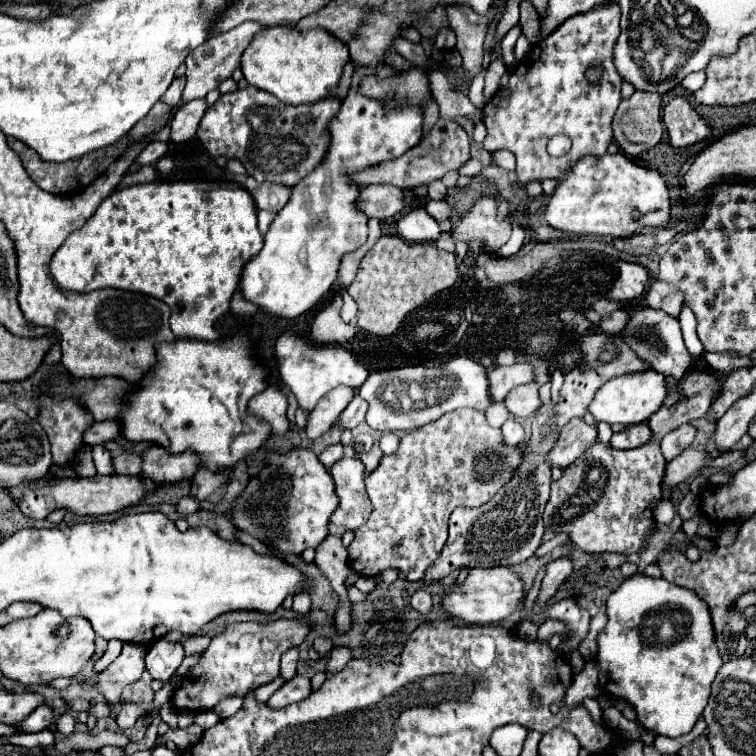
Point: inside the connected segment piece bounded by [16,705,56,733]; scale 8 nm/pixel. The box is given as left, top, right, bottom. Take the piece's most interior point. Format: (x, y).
(44, 717)

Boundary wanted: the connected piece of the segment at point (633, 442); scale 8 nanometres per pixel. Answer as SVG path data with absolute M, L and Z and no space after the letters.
M646 423L630 425L620 433L614 433L610 439L610 445L616 449L636 449L640 445L646 445L652 441L652 429L648 429Z

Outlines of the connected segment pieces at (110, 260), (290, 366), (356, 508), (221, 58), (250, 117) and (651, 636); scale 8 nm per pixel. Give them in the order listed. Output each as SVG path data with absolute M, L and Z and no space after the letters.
M174 181L174 183L140 183L140 185L132 185L120 191L114 191L112 195L108 195L100 207L96 209L96 213L86 221L86 225L78 231L74 231L64 243L62 247L54 253L52 263L50 263L50 273L56 279L56 283L66 289L66 291L76 291L76 293L88 293L88 291L96 291L96 289L104 289L104 287L114 287L114 289L124 289L124 291L140 291L146 295L152 295L156 299L162 299L170 309L172 309L172 333L176 335L176 339L196 339L196 341L212 341L216 343L220 337L214 331L214 321L228 311L230 305L230 297L238 287L238 279L242 273L244 263L248 261L248 257L254 257L260 249L262 249L262 233L258 231L256 225L256 205L252 201L252 195L240 187L238 183L214 183L214 181Z
M288 331L280 335L276 343L276 359L278 359L278 371L284 381L284 385L290 387L294 393L298 407L304 411L312 411L316 403L334 387L338 385L348 385L358 389L366 377L368 371L352 357L352 353L340 345L308 345L304 337L298 337L296 331Z
M356 457L340 459L330 467L330 475L336 485L338 507L330 517L328 535L342 537L370 517L370 501L364 489L364 463Z
M248 21L248 23L242 23L242 25L238 25L238 27L234 27L226 33L218 33L218 35L210 37L206 43L202 43L200 47L196 47L186 57L186 67L188 67L186 69L186 79L188 79L188 83L186 83L186 89L184 89L184 95L182 95L182 101L180 101L178 107L186 105L192 99L204 97L208 91L216 89L220 85L220 81L232 77L232 71L236 67L240 67L240 59L242 59L244 49L250 45L252 37L262 29L266 29L266 27L256 23L256 21Z
M246 87L222 95L208 107L196 137L212 157L238 157L248 175L256 181L274 181L294 187L324 159L330 147L328 125L338 109L340 99L336 95L312 105L284 105L262 89Z
M644 573L628 577L606 601L608 625L598 635L598 665L600 665L600 687L614 697L628 701L638 715L638 721L666 737L680 737L690 733L698 717L702 715L710 685L722 665L714 643L714 629L708 613L708 605L692 593L674 585L662 577L654 579Z

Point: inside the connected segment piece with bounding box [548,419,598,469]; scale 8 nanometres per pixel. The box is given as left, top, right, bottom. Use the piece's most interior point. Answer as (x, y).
(576, 437)

